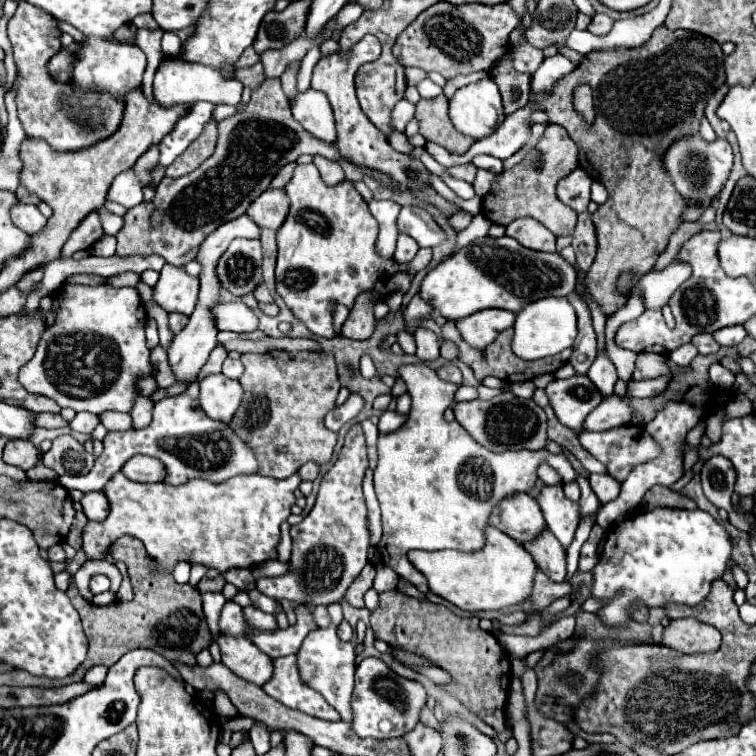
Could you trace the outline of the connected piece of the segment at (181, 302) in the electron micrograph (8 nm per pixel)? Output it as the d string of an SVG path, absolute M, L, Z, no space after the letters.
M165 264L157 288L153 288L157 304L167 312L179 312L191 316L197 304L199 278L189 276L183 268Z

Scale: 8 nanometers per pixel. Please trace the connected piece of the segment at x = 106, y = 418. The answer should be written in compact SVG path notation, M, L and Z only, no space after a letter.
M103 412L99 416L101 424L113 432L113 430L129 430L131 422L129 422L129 414L121 414L121 412Z

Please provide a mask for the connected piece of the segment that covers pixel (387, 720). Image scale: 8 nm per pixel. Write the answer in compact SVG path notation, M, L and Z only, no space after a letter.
M365 658L355 670L355 690L351 698L353 722L351 728L359 738L399 738L419 724L421 708L427 702L425 688L419 682L407 680L389 670L379 658Z

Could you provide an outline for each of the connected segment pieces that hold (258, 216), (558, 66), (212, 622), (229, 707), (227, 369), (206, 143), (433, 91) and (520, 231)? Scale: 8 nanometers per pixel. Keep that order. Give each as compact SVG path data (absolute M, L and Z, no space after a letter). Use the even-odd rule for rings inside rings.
M265 190L247 210L247 216L261 228L277 230L289 214L289 198L285 190Z
M563 54L545 58L541 62L541 66L537 68L537 72L533 74L531 92L537 92L537 96L545 94L555 84L555 80L559 80L565 74L569 74L569 72L573 71L573 68L575 68L575 64L567 56L563 56Z
M205 592L203 594L203 612L205 612L207 624L209 624L211 632L213 632L213 636L219 636L217 622L219 622L219 612L221 612L225 602L227 602L225 596L219 594L219 592Z
M223 690L213 692L213 704L215 704L215 712L219 712L221 718L239 718L241 716Z
M226 358L225 364L223 364L223 374L227 378L239 378L243 374L243 364L240 359Z
M211 118L203 132L189 144L189 148L175 158L175 162L171 166L165 168L165 176L167 178L181 178L189 172L193 172L197 166L201 166L209 154L213 154L217 144L217 122Z
M425 78L423 82L419 82L417 84L417 90L419 90L419 94L421 94L421 98L435 98L435 96L439 96L443 90L437 86L437 84L433 84L429 78Z
M517 218L507 226L507 236L515 238L521 246L541 252L555 250L555 236L533 218Z

